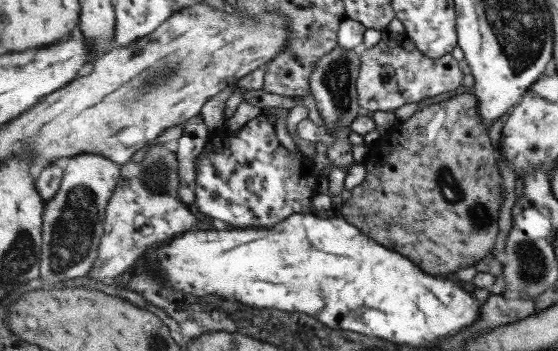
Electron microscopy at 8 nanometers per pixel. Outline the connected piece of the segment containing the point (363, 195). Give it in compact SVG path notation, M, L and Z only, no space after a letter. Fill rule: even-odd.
M474 93L455 94L444 102L434 102L421 111L417 110L406 122L380 135L363 161L366 180L352 189L352 197L343 202L343 218L382 246L406 255L431 275L450 274L478 264L496 246L500 234L500 208L504 200L496 154L481 118ZM394 133L400 133L400 152L392 158L390 166L386 166L390 174L374 174L374 170L370 170L370 160L378 158L381 162L386 154L390 154Z

